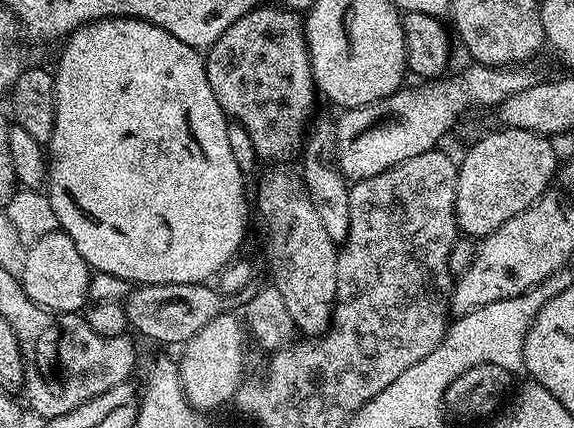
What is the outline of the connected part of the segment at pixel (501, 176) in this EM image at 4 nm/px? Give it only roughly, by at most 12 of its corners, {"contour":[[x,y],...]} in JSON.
{"contour":[[497,128],[458,165],[456,228],[488,237],[549,192],[547,136]]}

